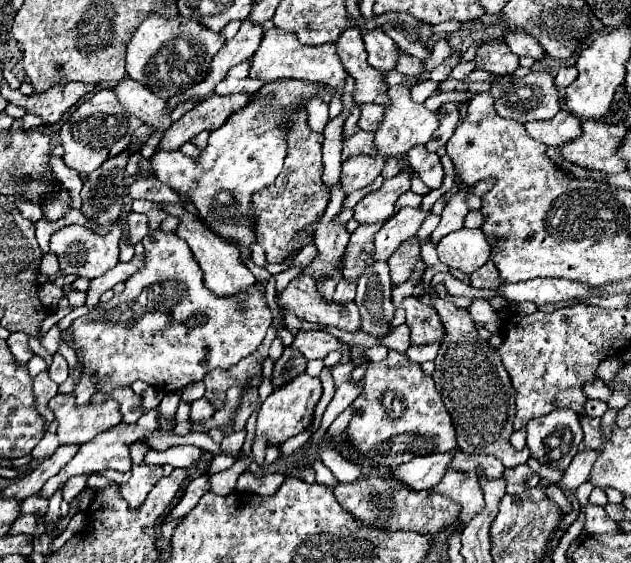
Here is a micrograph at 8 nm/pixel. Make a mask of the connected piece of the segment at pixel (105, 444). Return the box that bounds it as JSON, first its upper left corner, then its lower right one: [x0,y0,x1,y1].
[41,409,161,499]

